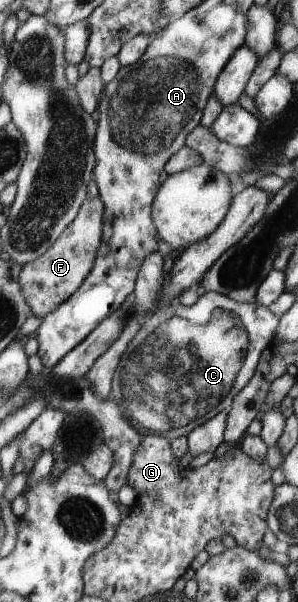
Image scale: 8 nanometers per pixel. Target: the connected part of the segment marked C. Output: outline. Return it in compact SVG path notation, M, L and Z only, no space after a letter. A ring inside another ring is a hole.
M205 291L189 306L178 301L166 304L142 324L123 351L114 369L111 397L140 435L158 434L168 443L172 438L187 436L194 427L217 413L228 413L233 397L254 375L260 352L273 338L279 321L278 316L254 300L237 302L213 291Z

